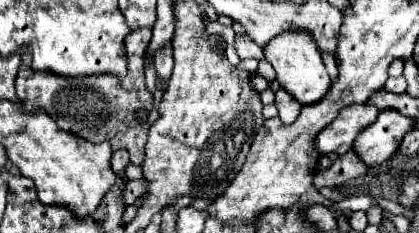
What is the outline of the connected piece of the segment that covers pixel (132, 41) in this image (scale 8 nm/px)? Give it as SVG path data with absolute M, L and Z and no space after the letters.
M152 28L132 30L126 40L126 58L128 58L128 74L126 78L118 78L114 74L92 74L84 78L68 78L46 70L32 70L32 54L30 50L22 50L22 68L16 78L18 98L24 102L24 110L46 112L60 130L66 130L74 136L84 136L84 140L100 144L104 140L112 142L114 150L126 148L132 152L132 164L142 166L144 162L144 144L148 140L148 120L140 120L138 112L152 112L154 100L152 92L144 82L144 52L150 44Z

